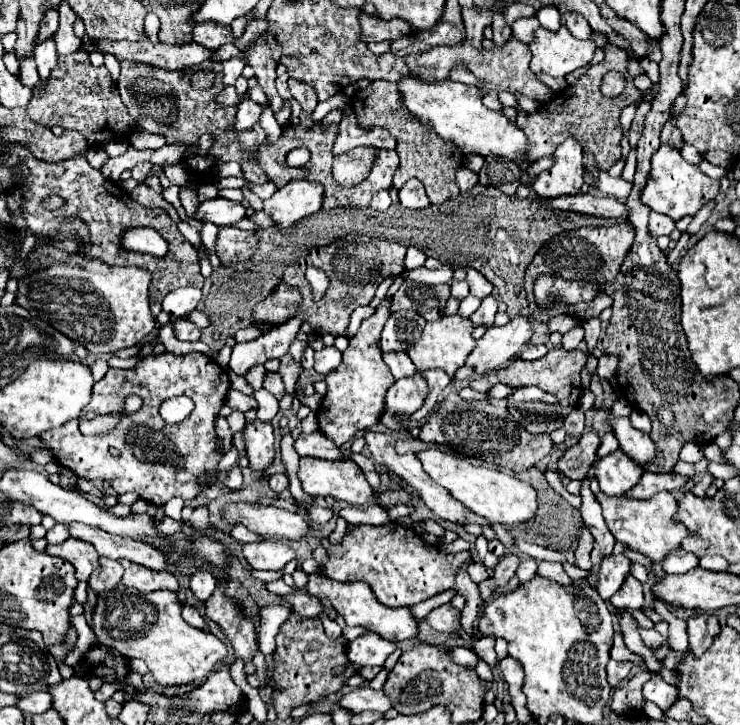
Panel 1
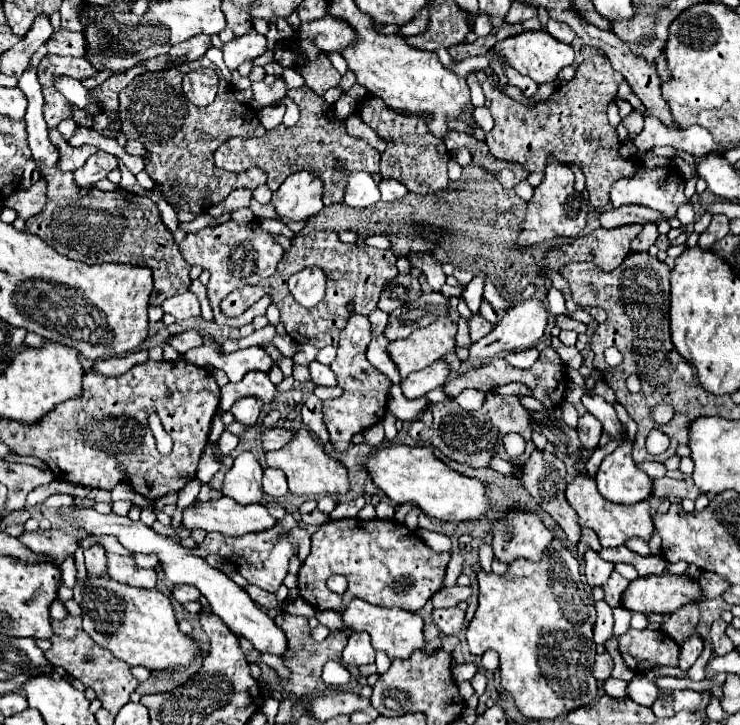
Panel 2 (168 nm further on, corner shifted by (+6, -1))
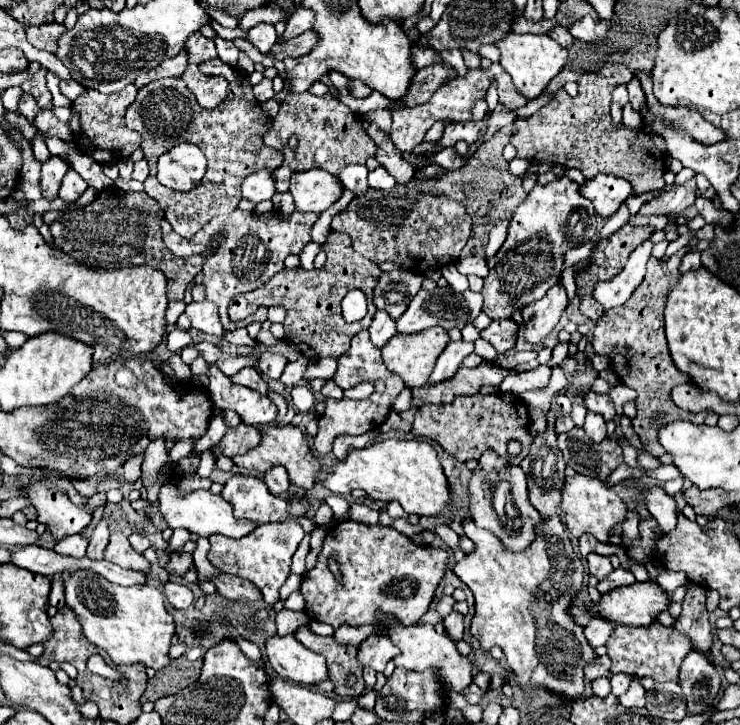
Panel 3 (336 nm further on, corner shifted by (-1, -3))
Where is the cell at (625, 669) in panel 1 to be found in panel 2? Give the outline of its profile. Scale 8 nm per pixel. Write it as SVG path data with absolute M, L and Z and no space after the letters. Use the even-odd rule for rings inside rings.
M601 653L601 655L595 655L595 665L593 665L593 677L601 683L605 681L613 671L613 659L609 653Z

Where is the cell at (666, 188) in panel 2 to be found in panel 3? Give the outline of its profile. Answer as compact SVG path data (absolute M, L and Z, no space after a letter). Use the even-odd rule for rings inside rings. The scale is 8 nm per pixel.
M600 173L596 179L586 181L586 185L580 187L580 193L584 193L584 197L594 203L598 215L610 217L628 197L634 195L634 189L626 179L616 179L612 175Z

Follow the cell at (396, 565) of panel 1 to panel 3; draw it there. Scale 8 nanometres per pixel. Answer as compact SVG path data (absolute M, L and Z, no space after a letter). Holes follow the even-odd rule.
M358 521L338 523L336 527L332 527L328 531L322 551L318 555L316 567L304 573L304 581L300 587L300 591L306 599L304 611L306 611L306 615L310 615L310 619L330 623L334 629L340 627L342 623L356 625L356 627L366 625L366 623L376 623L376 621L384 619L386 615L394 615L404 625L416 625L420 621L420 617L428 611L428 607L434 599L434 593L436 593L440 581L444 579L444 573L448 569L448 557L450 557L450 553L446 549L438 549L438 547L430 547L430 545L416 545L412 539L398 533L394 527L364 525ZM332 555L338 557L340 573L344 579L342 585L338 585L332 571L328 569L328 559Z

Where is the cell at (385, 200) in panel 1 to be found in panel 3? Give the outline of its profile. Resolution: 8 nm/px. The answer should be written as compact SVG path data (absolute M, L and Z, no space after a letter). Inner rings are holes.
M348 165L348 167L344 167L340 171L340 181L342 181L344 189L352 191L356 197L360 197L360 193L366 193L370 189L366 165Z

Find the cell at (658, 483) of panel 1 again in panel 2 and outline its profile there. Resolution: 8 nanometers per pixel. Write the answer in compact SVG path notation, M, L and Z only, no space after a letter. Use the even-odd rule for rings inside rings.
M655 479L653 485L653 495L655 497L675 497L675 499L691 499L695 501L701 491L697 491L693 479Z

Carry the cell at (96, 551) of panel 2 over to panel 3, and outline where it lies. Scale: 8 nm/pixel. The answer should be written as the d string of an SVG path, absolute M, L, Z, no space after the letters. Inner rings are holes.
M102 521L102 523L94 529L94 533L92 533L92 539L90 539L86 557L102 559L102 557L104 557L104 549L106 549L106 545L108 545L108 525Z

